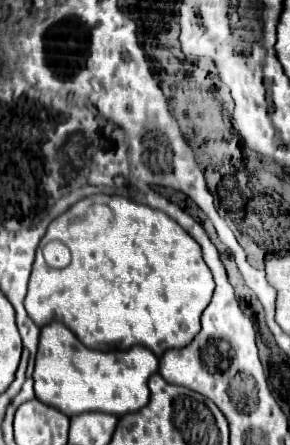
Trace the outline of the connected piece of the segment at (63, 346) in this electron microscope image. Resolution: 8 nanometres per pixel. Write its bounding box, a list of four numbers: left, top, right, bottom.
[34,325,158,417]

